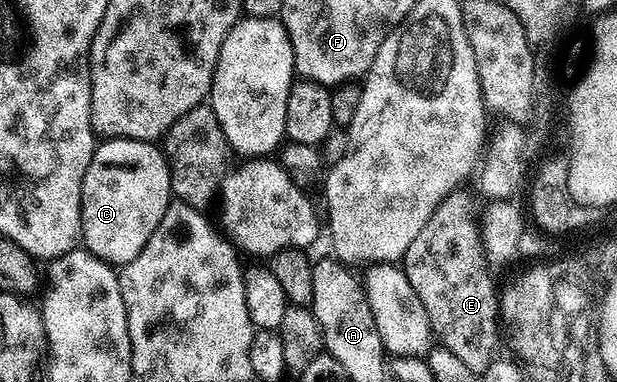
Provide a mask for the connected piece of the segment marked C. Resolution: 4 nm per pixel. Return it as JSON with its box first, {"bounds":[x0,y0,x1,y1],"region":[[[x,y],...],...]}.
{"bounds":[81,137,171,265],"region":[[[127,137],[103,140],[95,148],[88,171],[84,171],[81,244],[109,265],[126,265],[144,251],[144,243],[160,227],[171,200],[170,164],[155,142]]]}

